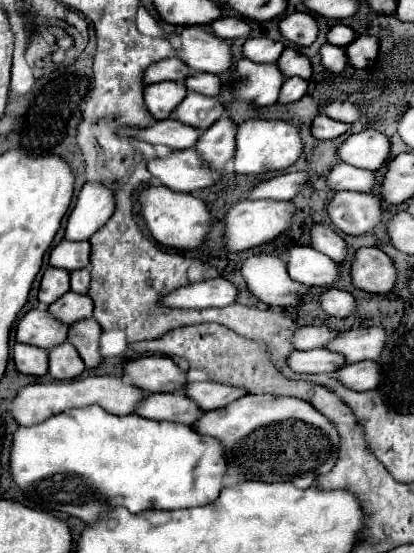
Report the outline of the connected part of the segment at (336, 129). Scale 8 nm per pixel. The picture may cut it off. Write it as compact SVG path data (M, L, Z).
M318 114L312 122L312 136L316 140L332 140L332 138L338 138L340 134L344 134L348 130L350 130L350 126L336 122L332 118L326 118L324 114Z

